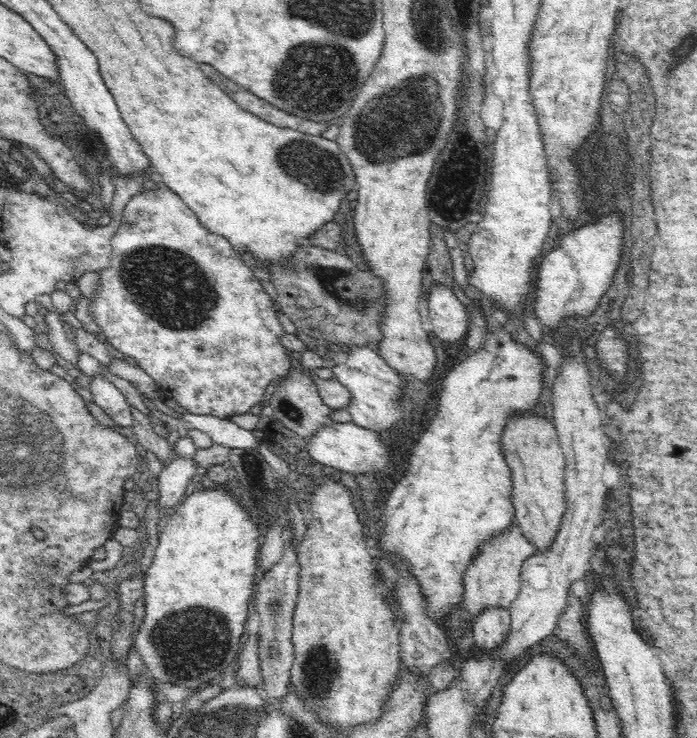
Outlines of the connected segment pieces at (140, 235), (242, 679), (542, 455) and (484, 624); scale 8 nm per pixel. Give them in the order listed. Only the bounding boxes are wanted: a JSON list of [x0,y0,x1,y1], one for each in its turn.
[[89,187,292,420],[236,635,263,690],[502,413,565,552],[472,607,510,652]]

